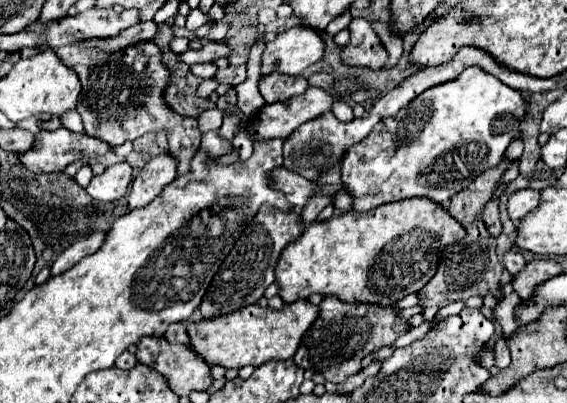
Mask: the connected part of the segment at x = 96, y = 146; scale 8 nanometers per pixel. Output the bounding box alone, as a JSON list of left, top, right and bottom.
[20,127,112,173]

